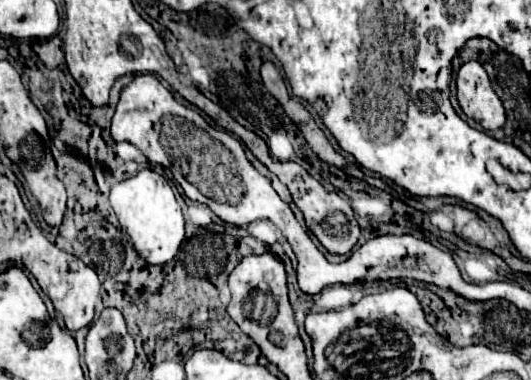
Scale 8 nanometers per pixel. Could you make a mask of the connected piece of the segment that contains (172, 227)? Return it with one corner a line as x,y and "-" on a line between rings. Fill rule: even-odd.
142,169
138,175
116,183
110,191
110,205
144,261
150,265
164,265
174,259
185,240
185,219
172,187
162,175

